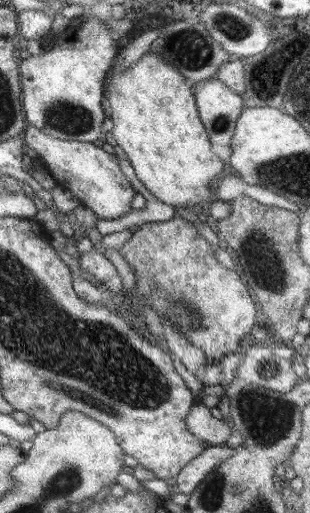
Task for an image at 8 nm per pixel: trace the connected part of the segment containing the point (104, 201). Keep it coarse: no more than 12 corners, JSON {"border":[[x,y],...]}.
{"border":[[28,125],[57,187],[97,218],[130,212],[135,191],[118,160],[91,142],[52,138]]}

